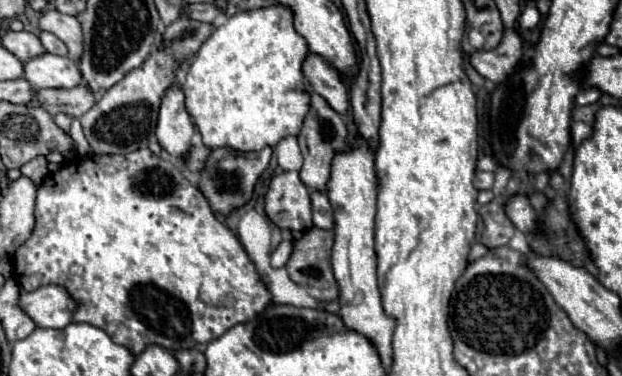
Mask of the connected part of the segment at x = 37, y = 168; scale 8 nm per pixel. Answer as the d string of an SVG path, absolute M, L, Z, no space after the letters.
M39 157L39 159L33 159L31 163L27 163L27 165L23 165L21 167L21 173L25 175L25 177L29 177L37 187L43 183L43 179L47 177L47 159L45 157Z

